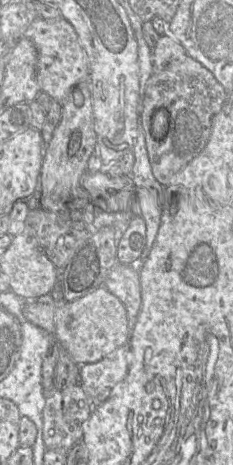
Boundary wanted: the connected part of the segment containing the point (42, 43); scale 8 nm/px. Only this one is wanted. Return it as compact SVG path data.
M39 16L32 19L23 36L30 39L38 52L38 81L41 92L61 102L80 82L87 79L88 59L73 26L63 17L46 20Z

